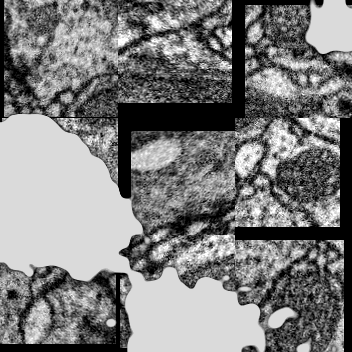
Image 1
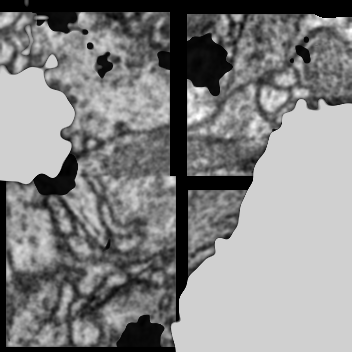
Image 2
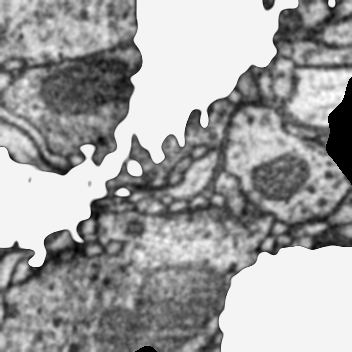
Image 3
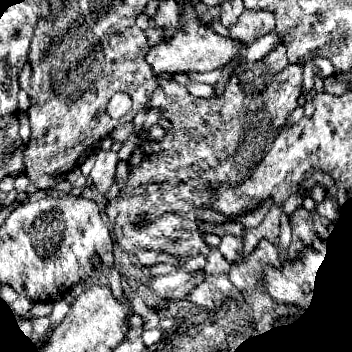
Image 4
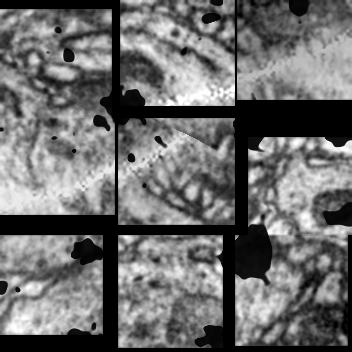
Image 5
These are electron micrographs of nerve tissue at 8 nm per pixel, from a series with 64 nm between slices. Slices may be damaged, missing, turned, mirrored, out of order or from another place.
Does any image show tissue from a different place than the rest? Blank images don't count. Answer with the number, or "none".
none

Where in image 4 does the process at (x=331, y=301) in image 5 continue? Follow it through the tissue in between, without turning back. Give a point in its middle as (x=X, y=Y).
(x=5, y=183)

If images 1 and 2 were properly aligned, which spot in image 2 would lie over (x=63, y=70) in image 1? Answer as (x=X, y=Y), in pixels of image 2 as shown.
(x=90, y=117)

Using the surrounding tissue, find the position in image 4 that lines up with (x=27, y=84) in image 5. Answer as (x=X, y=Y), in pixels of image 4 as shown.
(x=332, y=83)

